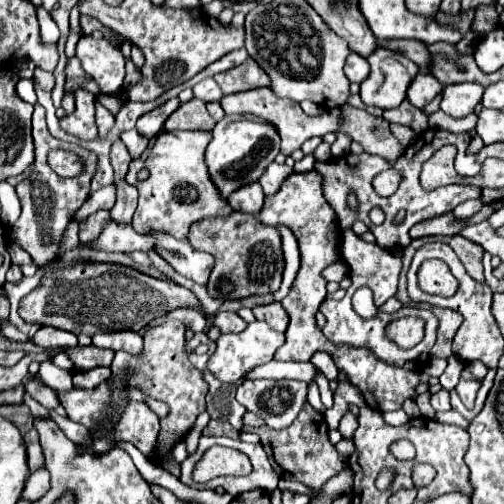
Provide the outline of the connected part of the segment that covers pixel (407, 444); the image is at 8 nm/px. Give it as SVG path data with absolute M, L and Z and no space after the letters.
M409 440L394 442L390 451L398 460L412 460L416 455L415 447Z

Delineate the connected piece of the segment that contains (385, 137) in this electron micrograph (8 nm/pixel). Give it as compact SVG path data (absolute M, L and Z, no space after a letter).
M343 105L343 133L361 143L365 153L371 155L401 155L405 149L391 133L389 123L383 117L375 117L365 109Z

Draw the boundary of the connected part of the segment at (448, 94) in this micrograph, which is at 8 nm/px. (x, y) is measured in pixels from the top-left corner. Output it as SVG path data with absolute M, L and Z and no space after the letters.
M455 83L443 89L443 99L441 99L441 111L445 111L447 115L459 119L465 117L469 113L475 111L475 105L481 101L483 97L483 87L479 87L477 83Z

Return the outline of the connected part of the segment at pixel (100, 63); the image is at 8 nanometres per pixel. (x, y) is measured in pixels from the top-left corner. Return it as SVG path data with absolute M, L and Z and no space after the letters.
M83 35L77 43L77 57L105 95L111 95L123 85L125 77L125 57L119 47L111 45L107 39L93 39Z

